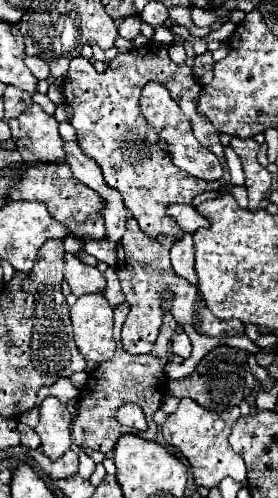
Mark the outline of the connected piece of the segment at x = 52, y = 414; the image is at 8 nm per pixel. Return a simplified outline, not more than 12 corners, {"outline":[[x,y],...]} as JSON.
{"outline":[[56,397],[40,405],[40,449],[58,459],[70,449],[72,417]]}

